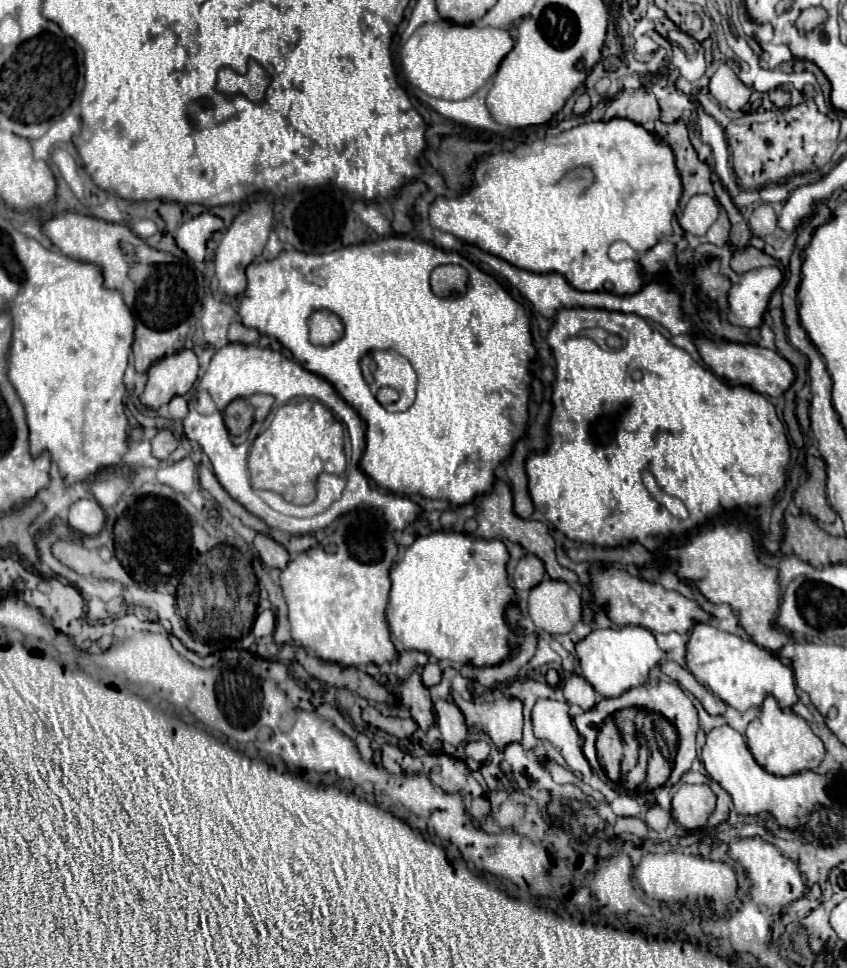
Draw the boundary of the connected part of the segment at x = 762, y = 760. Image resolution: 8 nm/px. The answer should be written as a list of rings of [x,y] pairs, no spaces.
[[[767,696],[759,716],[747,726],[747,746],[761,768],[775,776],[789,776],[803,770],[815,770],[825,758],[823,742],[813,734],[809,724],[791,710],[783,710],[773,696]]]

